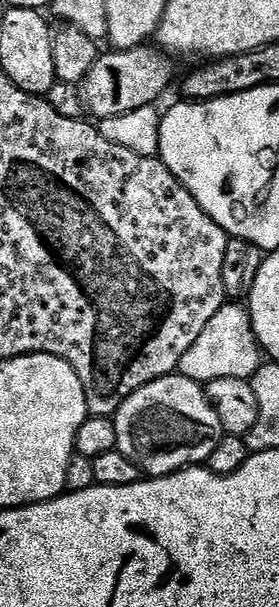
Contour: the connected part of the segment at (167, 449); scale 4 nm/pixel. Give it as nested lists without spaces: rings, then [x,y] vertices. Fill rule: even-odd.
[[[179,372],[168,374],[164,378],[154,380],[138,392],[130,395],[119,408],[116,409],[114,421],[118,428],[118,444],[121,450],[145,475],[163,478],[165,474],[175,474],[177,470],[196,468],[207,463],[208,457],[218,448],[225,433],[222,420],[218,420],[218,412],[210,404],[205,387],[201,383],[184,378]]]

